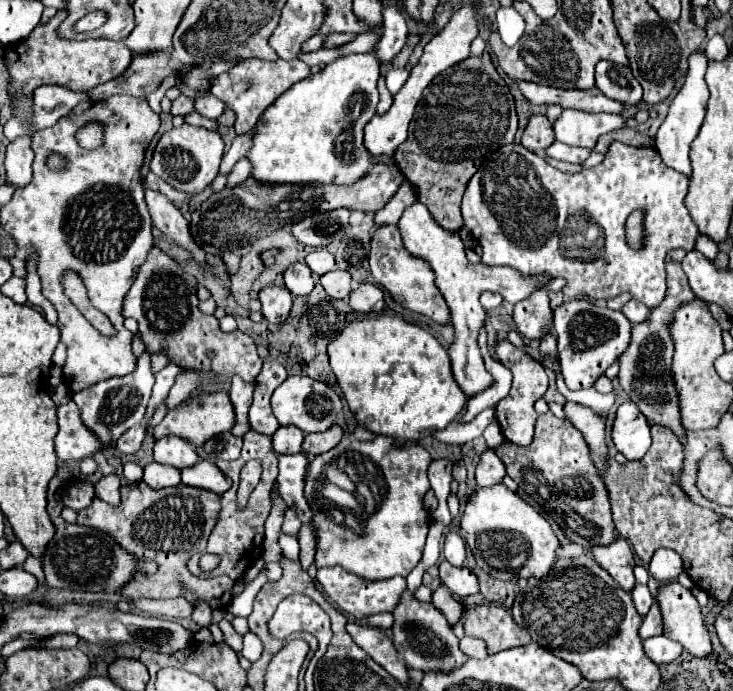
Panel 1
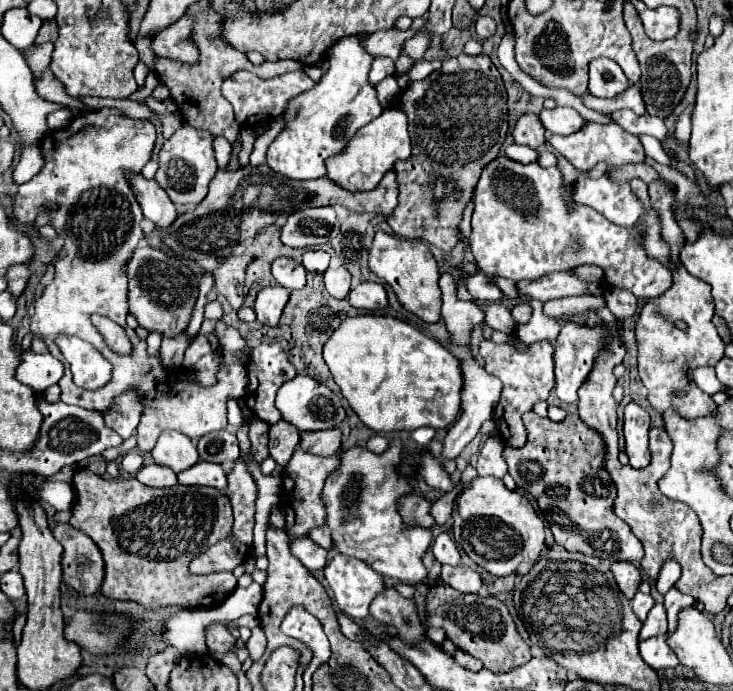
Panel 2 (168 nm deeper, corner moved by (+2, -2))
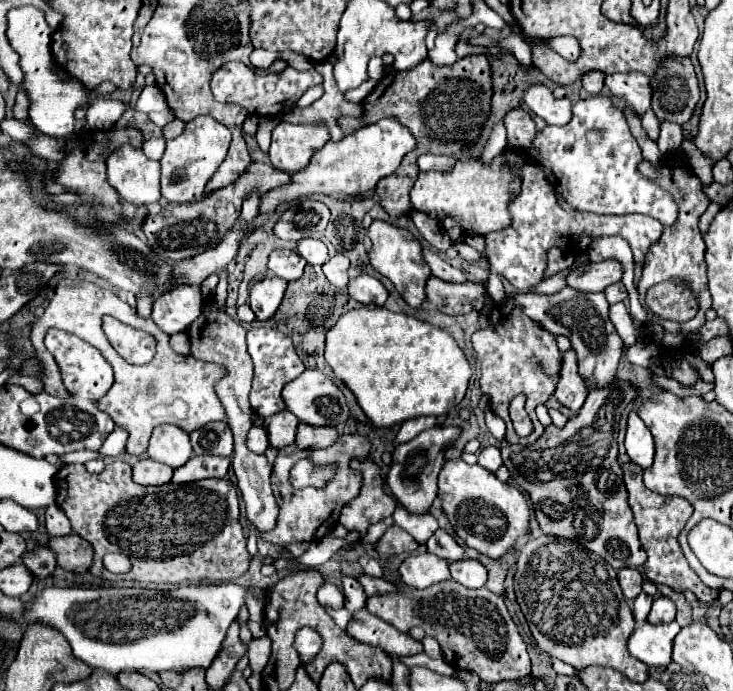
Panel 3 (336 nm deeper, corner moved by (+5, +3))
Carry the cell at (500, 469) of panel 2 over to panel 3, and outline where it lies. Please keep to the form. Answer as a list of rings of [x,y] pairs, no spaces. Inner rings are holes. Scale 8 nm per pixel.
[[[487,445],[481,449],[479,453],[479,465],[483,465],[485,469],[489,469],[491,473],[495,473],[503,463],[501,463],[501,453],[499,453],[499,447],[495,445]]]

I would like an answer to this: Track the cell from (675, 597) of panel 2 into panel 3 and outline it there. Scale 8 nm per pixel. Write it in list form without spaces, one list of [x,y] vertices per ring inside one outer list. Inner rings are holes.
[[[677,621],[661,625],[643,623],[629,637],[629,653],[649,667],[669,665],[673,639],[679,633],[679,629],[681,627]]]

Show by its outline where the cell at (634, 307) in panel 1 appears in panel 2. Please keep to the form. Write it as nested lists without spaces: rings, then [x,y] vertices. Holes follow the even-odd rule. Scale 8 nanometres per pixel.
[[[606,290],[606,306],[618,320],[626,320],[636,312],[636,296],[628,290]]]

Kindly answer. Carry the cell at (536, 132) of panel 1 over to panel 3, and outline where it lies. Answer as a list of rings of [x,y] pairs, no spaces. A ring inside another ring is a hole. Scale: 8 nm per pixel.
[[[511,109],[505,115],[505,129],[507,129],[507,143],[515,149],[529,149],[535,139],[535,121],[525,109]]]

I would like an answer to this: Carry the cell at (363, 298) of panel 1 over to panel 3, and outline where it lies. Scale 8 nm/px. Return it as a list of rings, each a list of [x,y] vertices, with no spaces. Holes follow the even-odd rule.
[[[359,275],[357,279],[351,279],[347,291],[355,301],[359,301],[363,305],[381,307],[387,301],[385,285],[379,279],[371,277],[371,275]]]

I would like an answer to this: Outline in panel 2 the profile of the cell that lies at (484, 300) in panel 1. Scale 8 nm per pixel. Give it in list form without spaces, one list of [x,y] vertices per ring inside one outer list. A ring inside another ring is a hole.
[[[472,274],[468,280],[466,280],[466,290],[474,296],[474,298],[482,298],[482,300],[500,300],[502,298],[502,292],[500,288],[486,276],[486,274]]]

